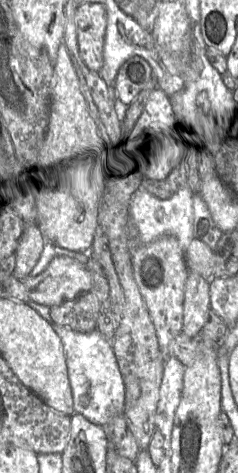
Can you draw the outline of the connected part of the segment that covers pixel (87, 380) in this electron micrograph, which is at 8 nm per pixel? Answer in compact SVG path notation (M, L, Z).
M31 300L26 305L49 323L62 342L72 390L74 412L83 415L89 422L101 427L104 427L115 416L123 414L125 385L113 345L97 329L90 333L80 333L57 325L50 316L51 308L48 306L36 304Z

